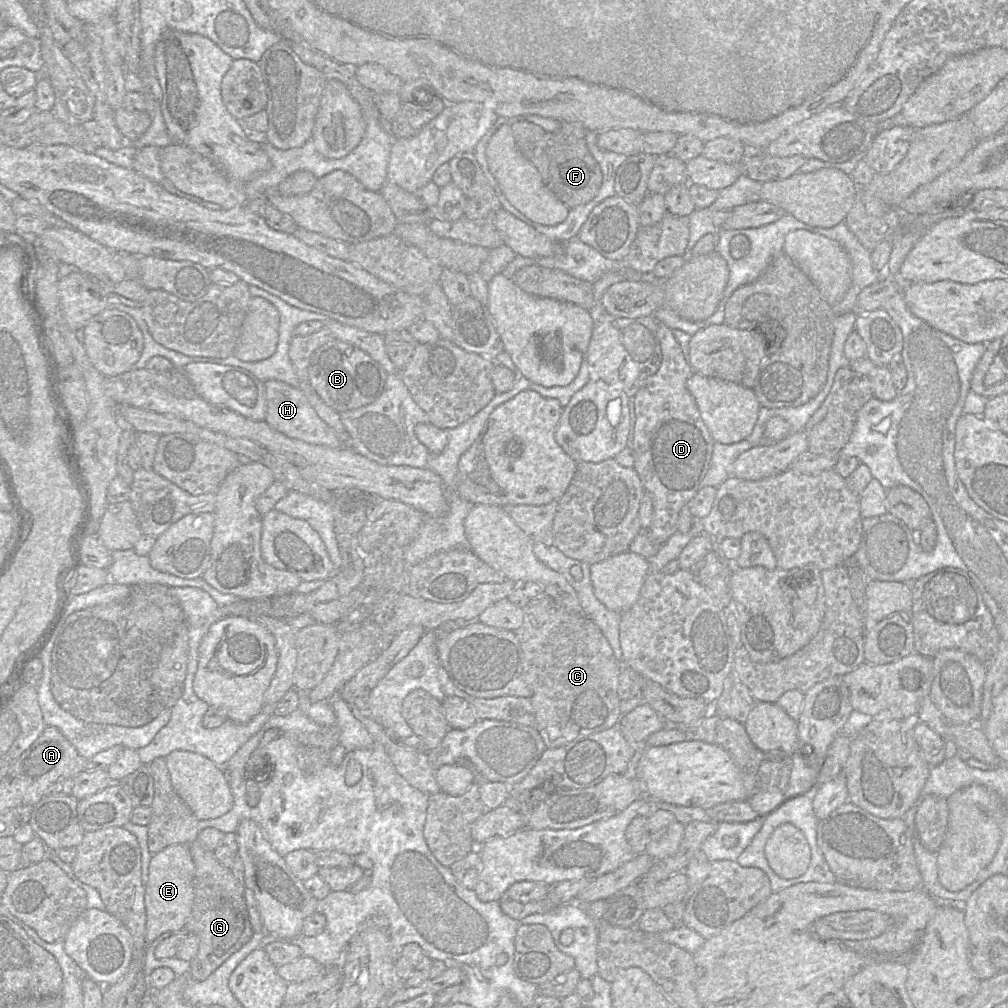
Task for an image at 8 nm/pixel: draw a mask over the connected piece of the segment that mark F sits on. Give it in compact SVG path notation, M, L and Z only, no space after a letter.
M526 120L514 123L511 128L517 148L538 169L546 187L569 209L585 205L595 198L603 182L603 173L588 148L586 135L589 131L581 123L561 122L559 129L555 132L547 132Z

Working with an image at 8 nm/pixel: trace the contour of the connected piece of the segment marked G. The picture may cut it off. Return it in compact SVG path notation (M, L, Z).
M197 839L188 847L195 865L195 899L185 928L199 938L199 949L191 960L190 975L193 980L203 981L242 948L255 932L248 915L244 885L216 858L214 851L204 848Z

